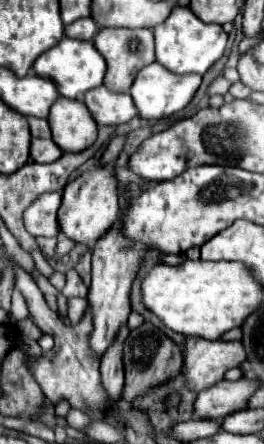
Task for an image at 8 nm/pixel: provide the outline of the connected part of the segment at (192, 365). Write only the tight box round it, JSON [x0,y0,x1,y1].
[182,336,244,392]

